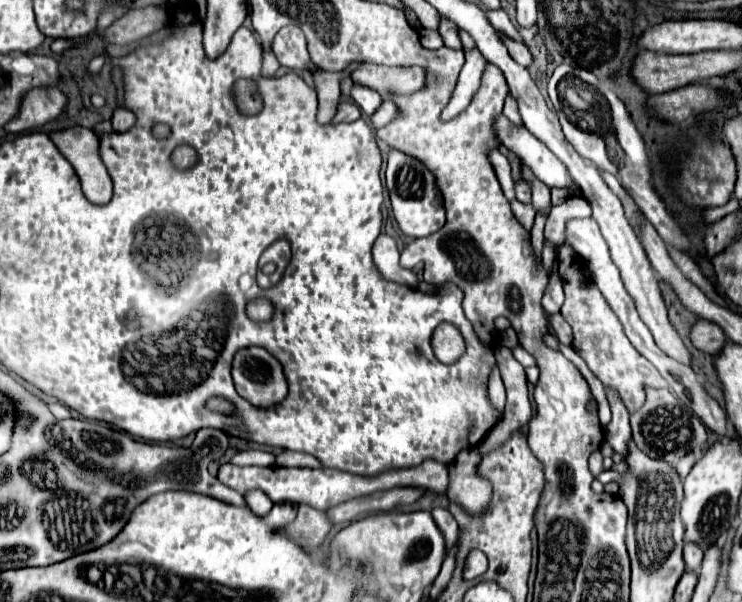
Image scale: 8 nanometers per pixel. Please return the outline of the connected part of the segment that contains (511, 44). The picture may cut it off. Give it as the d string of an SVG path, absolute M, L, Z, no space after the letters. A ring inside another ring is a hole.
M501 34L501 40L503 40L503 44L507 46L507 50L509 50L509 54L511 54L511 58L513 58L515 62L519 62L519 64L525 66L525 68L531 64L531 52L527 50L527 46L525 46L523 42L517 42L517 40L509 38L507 34Z

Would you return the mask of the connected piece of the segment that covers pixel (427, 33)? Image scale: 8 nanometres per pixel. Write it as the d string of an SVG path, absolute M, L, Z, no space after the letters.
M421 28L421 44L429 50L437 50L443 46L443 38L439 32L435 30L427 30L427 28Z

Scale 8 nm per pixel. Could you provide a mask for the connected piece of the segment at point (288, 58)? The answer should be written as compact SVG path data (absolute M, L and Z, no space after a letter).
M285 26L273 40L273 50L281 66L293 70L309 70L309 52L305 34L299 26Z

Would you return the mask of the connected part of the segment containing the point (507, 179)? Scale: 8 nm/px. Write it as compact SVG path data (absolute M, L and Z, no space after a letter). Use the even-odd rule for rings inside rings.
M491 148L489 150L489 162L497 174L497 180L501 184L501 190L505 194L507 200L513 200L515 198L515 190L513 190L513 176L511 176L511 166L507 162L507 158L497 150L497 148Z

